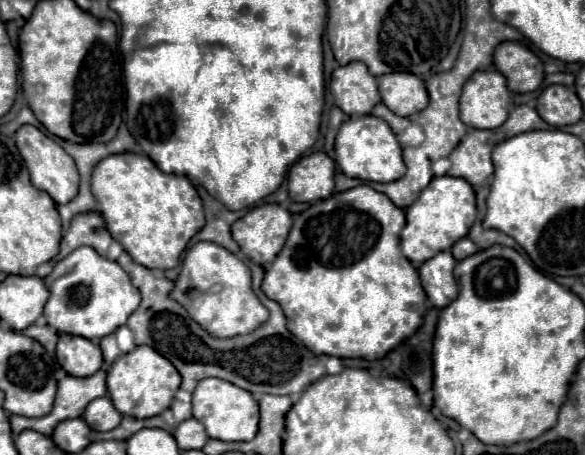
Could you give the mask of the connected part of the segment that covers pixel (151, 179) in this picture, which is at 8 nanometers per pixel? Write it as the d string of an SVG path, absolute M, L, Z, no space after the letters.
M119 153L109 155L103 159L91 179L91 193L95 195L99 203L99 213L105 219L105 227L111 233L113 239L117 239L125 251L131 255L131 259L143 267L149 269L173 269L177 267L181 253L185 251L189 239L203 229L205 215L203 215L203 203L197 193L197 189L191 185L191 181L185 175L167 175L151 163L147 155L137 153Z

